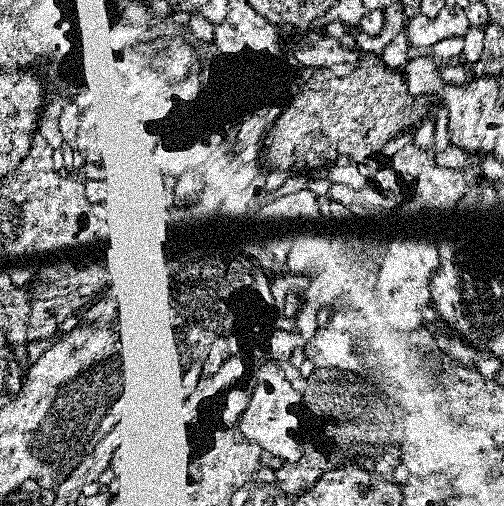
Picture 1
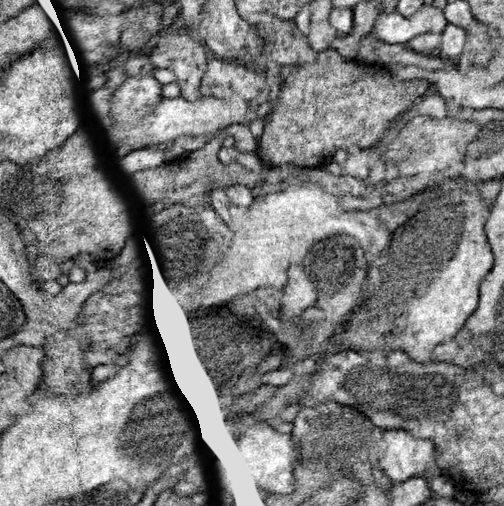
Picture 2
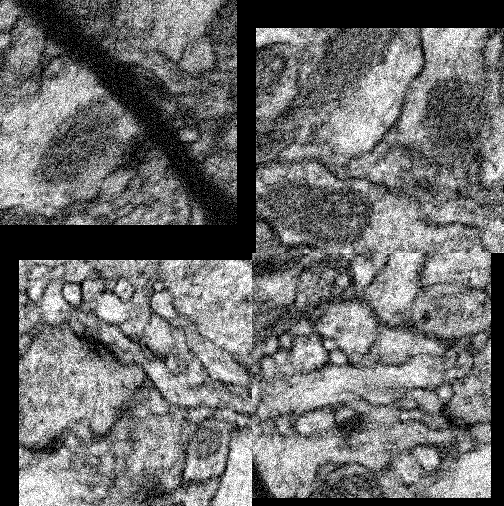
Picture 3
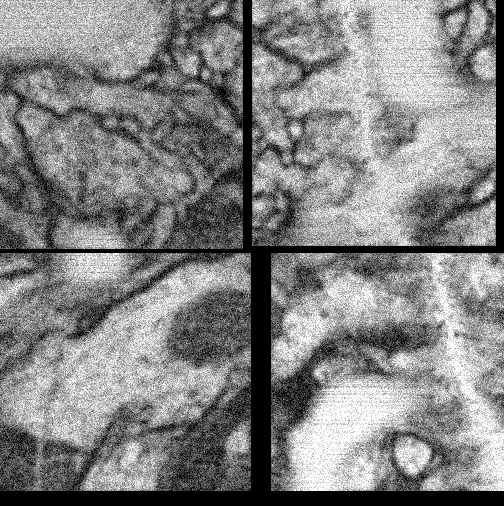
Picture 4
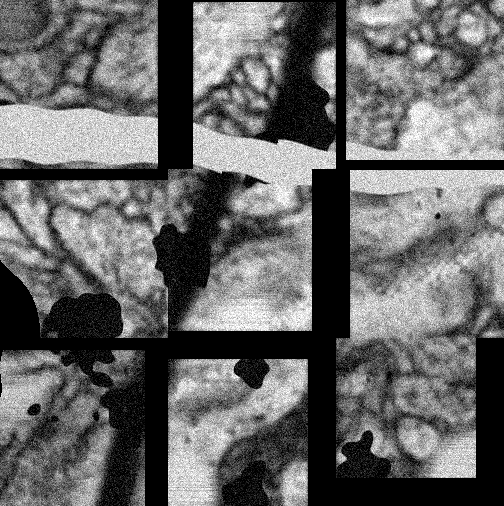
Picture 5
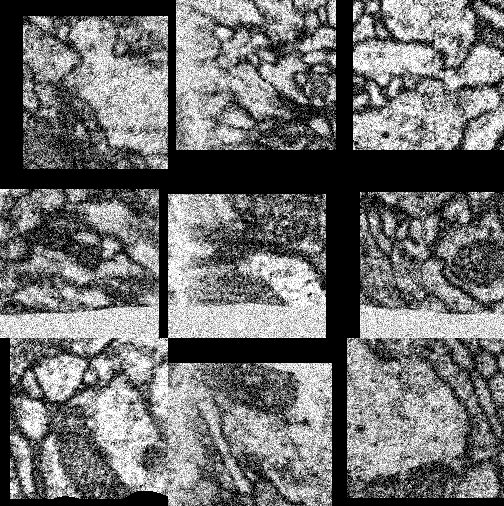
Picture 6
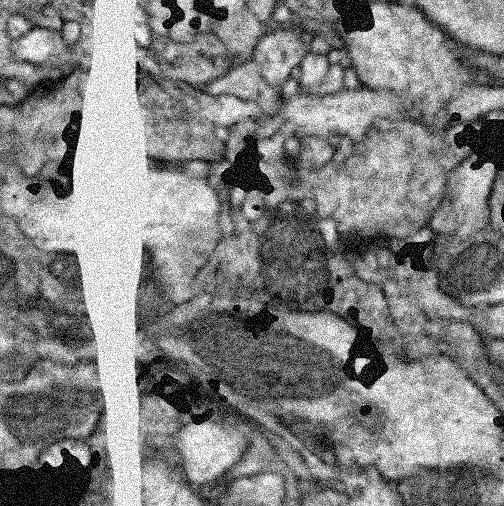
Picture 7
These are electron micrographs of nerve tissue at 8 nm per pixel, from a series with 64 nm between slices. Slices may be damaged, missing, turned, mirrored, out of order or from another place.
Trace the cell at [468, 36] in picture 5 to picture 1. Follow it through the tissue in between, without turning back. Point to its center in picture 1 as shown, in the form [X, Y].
[474, 38]

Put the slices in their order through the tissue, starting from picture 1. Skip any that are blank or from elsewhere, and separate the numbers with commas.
1, 2, 3, 7, 6, 4, 5

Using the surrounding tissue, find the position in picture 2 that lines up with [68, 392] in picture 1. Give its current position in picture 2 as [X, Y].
[145, 405]

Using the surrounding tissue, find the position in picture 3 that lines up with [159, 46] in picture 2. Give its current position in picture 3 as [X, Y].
[327, 314]

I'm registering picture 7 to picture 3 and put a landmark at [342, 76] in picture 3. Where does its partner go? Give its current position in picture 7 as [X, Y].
[2, 289]

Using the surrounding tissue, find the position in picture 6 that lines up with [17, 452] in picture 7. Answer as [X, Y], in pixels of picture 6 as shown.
[14, 358]

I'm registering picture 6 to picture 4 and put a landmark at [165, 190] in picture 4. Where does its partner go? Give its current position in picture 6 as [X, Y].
[365, 142]

